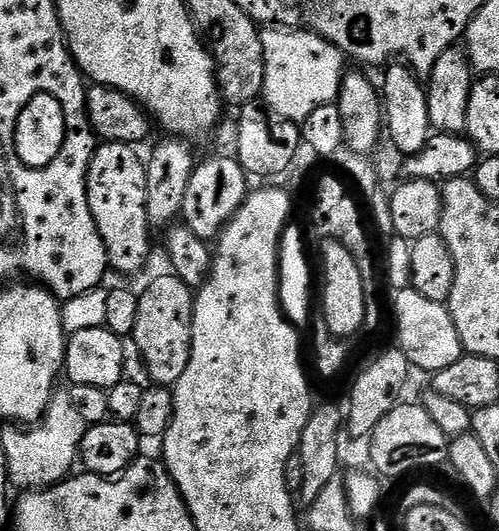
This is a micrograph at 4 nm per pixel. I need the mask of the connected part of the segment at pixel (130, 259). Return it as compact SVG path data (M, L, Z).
M100 142L87 170L87 196L93 221L107 249L107 262L123 275L135 275L151 255L151 234L147 208L147 165L129 143Z

